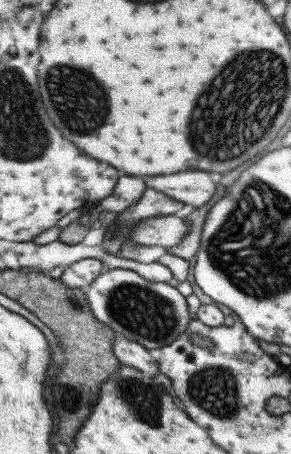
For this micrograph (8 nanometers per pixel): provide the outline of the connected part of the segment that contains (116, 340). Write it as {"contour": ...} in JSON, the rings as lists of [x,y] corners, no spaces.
{"contour":[[[114,331],[113,335],[112,349],[120,364],[141,370],[141,372],[149,374],[149,378],[155,379],[160,372],[159,361],[155,360],[141,344],[125,339]]]}

